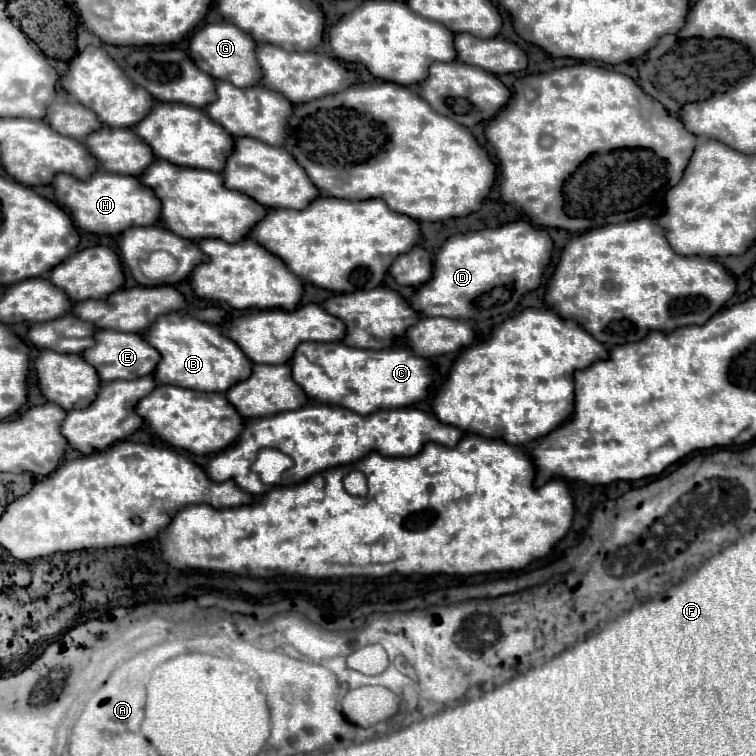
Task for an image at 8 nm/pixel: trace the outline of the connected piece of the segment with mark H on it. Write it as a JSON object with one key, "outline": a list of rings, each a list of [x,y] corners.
{"outline":[[[95,170],[89,180],[79,180],[71,174],[55,174],[51,186],[55,188],[55,202],[71,212],[73,222],[81,230],[91,234],[121,234],[129,226],[151,226],[159,220],[161,202],[157,202],[153,190],[141,186],[135,176]]]}

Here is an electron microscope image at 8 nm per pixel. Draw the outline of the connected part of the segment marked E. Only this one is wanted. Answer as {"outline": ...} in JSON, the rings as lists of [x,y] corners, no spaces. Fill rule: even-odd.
{"outline":[[[97,330],[97,346],[91,346],[81,356],[97,370],[99,378],[105,382],[149,376],[161,358],[159,352],[151,348],[141,334],[127,334],[127,332],[115,332],[115,330]]]}

